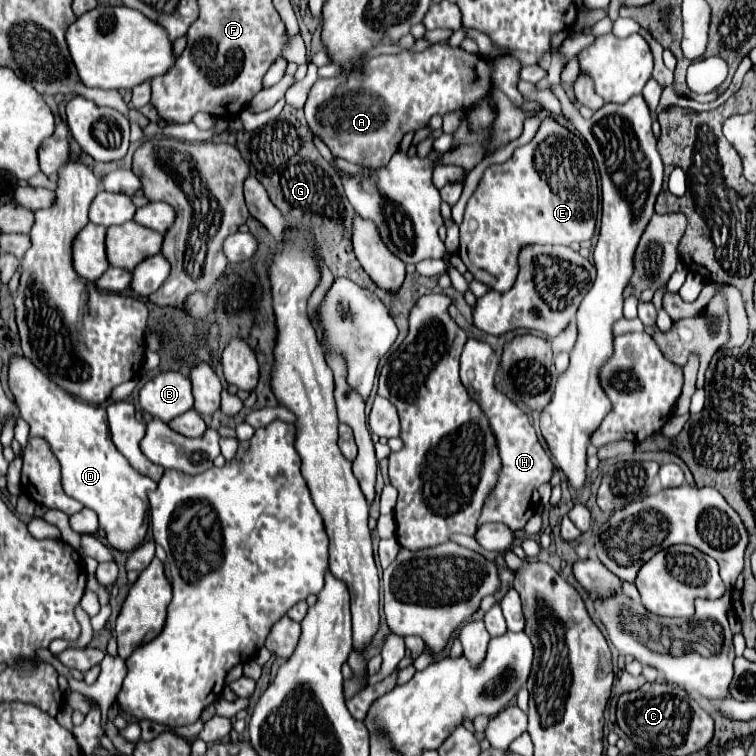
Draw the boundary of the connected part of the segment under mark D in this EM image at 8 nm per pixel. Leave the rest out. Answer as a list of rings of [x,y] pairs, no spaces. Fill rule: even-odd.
[[[13,357],[9,365],[9,387],[19,407],[19,417],[31,425],[31,437],[43,437],[61,463],[63,491],[93,509],[99,517],[99,529],[105,531],[109,545],[121,553],[135,551],[149,529],[149,493],[157,483],[135,471],[111,441],[105,407],[85,405],[67,395],[47,379],[29,359]]]

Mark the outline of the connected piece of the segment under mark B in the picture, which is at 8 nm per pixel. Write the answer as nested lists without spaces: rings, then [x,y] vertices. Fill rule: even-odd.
[[[179,371],[159,373],[141,387],[139,405],[151,417],[169,423],[193,407],[189,377],[181,375]]]

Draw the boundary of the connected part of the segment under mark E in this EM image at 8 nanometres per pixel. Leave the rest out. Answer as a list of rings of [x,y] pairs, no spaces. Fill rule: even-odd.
[[[545,117],[535,133],[535,137],[523,145],[523,147],[517,147],[513,157],[501,165],[489,165],[475,189],[475,193],[471,195],[471,199],[467,201],[467,207],[465,207],[465,215],[463,215],[463,223],[459,226],[459,249],[458,254],[468,271],[473,273],[473,277],[481,283],[485,283],[487,287],[495,289],[495,291],[509,291],[515,283],[515,277],[517,277],[517,251],[523,247],[523,245],[531,245],[531,243],[541,243],[541,245],[569,245],[573,241],[581,243],[581,241],[587,241],[593,237],[595,233],[595,219],[597,219],[597,211],[599,211],[599,189],[597,189],[597,177],[595,177],[595,167],[593,167],[593,159],[585,147],[585,143],[571,131],[567,131],[565,127],[561,127],[555,119],[551,117]]]

